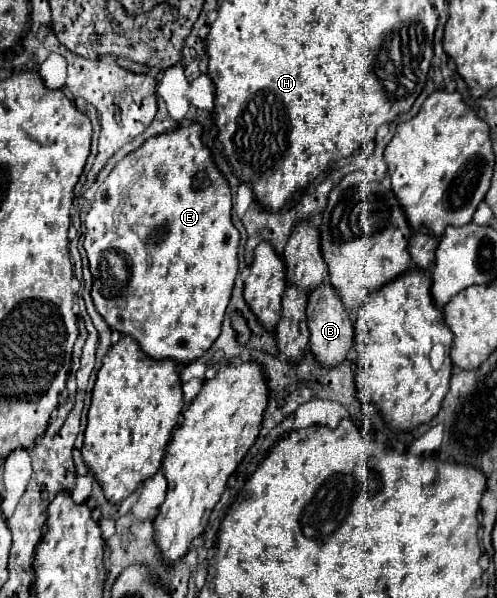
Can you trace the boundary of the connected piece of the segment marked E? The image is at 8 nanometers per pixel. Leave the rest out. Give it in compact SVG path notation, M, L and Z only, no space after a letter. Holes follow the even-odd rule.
M190 123L190 125L182 125L176 131L170 131L166 135L158 135L154 139L148 139L140 149L136 149L134 153L126 155L116 167L114 171L106 177L106 181L100 185L100 189L96 191L96 199L92 203L92 209L86 215L86 235L84 235L84 249L88 255L88 263L90 263L90 273L92 273L92 301L96 305L96 311L104 317L104 321L108 323L110 329L118 331L120 335L130 335L140 349L154 361L160 359L174 359L180 365L186 365L198 357L202 357L212 343L218 339L220 335L220 327L224 321L224 313L232 295L232 287L234 287L234 279L238 273L238 241L240 241L240 233L236 231L236 227L232 225L232 217L230 217L230 209L232 209L232 201L230 201L230 187L226 183L226 179L222 177L222 173L216 169L208 147L202 143L200 139L202 135L202 127L198 123ZM114 253L118 257L124 259L124 267L126 267L126 279L116 279L112 265L108 263L108 255Z

